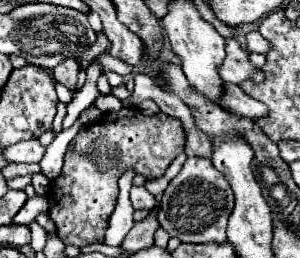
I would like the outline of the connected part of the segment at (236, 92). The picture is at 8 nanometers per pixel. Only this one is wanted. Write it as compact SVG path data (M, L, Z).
M226 84L226 96L222 96L222 104L226 104L230 112L242 118L258 120L266 116L266 104L250 98L240 86L234 86L234 84Z

